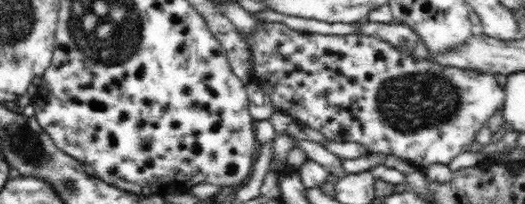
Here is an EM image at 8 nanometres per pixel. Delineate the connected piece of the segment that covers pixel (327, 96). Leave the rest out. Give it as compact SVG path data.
M272 22L263 23L262 27L252 30L252 33L239 32L241 40L247 44L250 56L253 61L252 79L261 86L271 84L273 92L267 92L273 98L273 107L277 112L288 114L302 126L313 128L333 142L358 142L369 150L369 152L382 152L383 154L397 156L403 160L409 160L420 168L433 165L435 163L448 164L455 156L461 153L461 148L471 144L481 128L481 124L488 121L489 116L504 106L505 93L495 82L491 74L481 74L475 70L461 70L459 67L439 66L436 62L429 62L425 58L415 58L414 55L407 55L398 47L391 46L388 42L383 42L374 35L348 34L348 35L323 35L317 33L306 33L294 30L284 23Z

